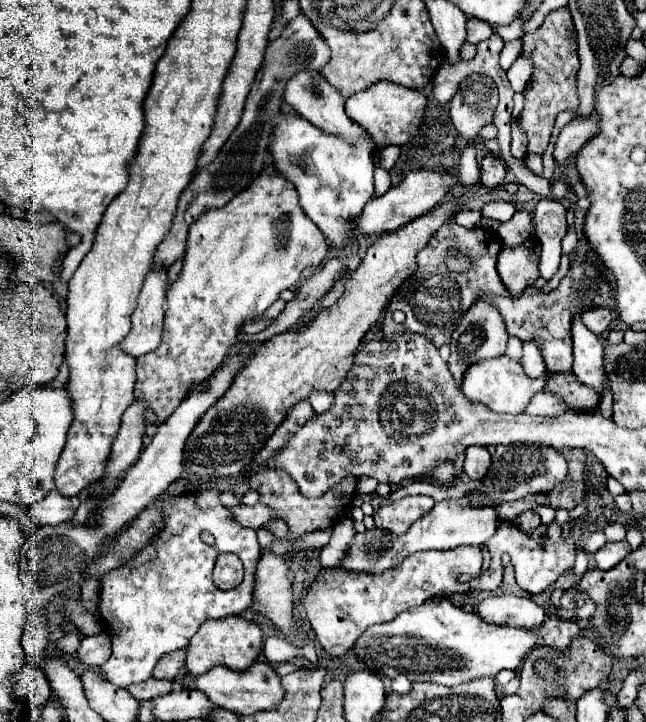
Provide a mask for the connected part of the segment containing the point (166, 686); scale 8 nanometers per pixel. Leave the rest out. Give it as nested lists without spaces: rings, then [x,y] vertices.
[[[150,677],[148,681],[142,681],[140,685],[130,685],[128,693],[132,693],[132,697],[136,697],[138,701],[144,701],[144,699],[154,699],[158,695],[164,695],[170,689],[172,689],[170,681],[158,681]]]

